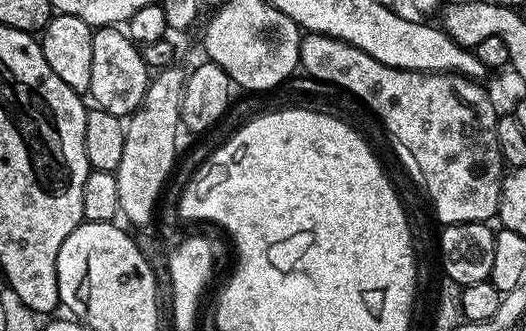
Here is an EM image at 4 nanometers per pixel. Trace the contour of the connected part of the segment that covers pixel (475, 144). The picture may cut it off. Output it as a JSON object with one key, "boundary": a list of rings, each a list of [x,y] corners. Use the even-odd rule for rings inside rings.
{"boundary":[[[318,32],[302,35],[300,67],[303,69],[304,75],[321,81],[322,85],[334,84],[335,87],[342,88],[343,91],[350,92],[353,96],[358,96],[381,119],[382,126],[409,151],[414,166],[421,171],[421,176],[425,179],[425,192],[429,195],[430,202],[433,203],[433,212],[437,215],[438,225],[462,224],[463,222],[484,224],[492,221],[498,215],[503,177],[503,161],[499,150],[499,138],[497,137],[498,114],[491,104],[491,98],[488,97],[486,89],[478,81],[469,80],[466,76],[456,76],[454,72],[412,72],[411,70],[399,70],[391,66],[383,66],[383,62],[375,62],[375,58],[371,58],[371,54],[363,54],[363,50],[359,50],[339,38],[331,38]]]}

